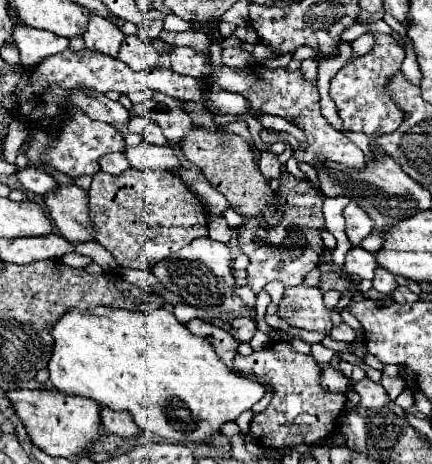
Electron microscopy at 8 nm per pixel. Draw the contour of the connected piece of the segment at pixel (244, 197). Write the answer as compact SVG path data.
M191 130L191 138L181 142L181 152L191 164L201 168L203 176L227 198L229 208L233 208L237 214L243 218L263 220L271 228L283 220L283 208L275 204L275 194L269 188L269 182L261 176L259 168L255 168L251 146L243 138L231 134L231 142L227 142L227 146L219 146L219 132Z

